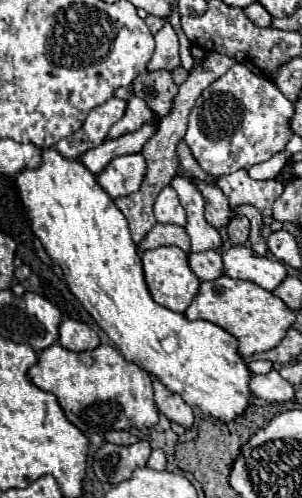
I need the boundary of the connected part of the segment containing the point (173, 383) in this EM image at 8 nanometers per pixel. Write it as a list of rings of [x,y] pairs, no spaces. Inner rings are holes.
[[[42,148],[42,166],[38,166],[38,170],[22,170],[22,174],[16,176],[16,186],[22,194],[22,204],[26,206],[32,232],[40,238],[48,256],[62,268],[68,288],[76,300],[92,314],[124,358],[158,376],[170,392],[180,394],[190,406],[198,406],[212,418],[228,422],[240,416],[252,396],[248,390],[250,370],[236,350],[236,338],[212,322],[190,322],[184,314],[172,312],[152,300],[144,282],[136,244],[128,232],[128,220],[116,208],[114,200],[98,186],[96,176],[80,160],[68,160],[56,148]]]

